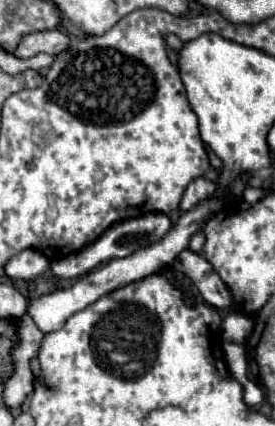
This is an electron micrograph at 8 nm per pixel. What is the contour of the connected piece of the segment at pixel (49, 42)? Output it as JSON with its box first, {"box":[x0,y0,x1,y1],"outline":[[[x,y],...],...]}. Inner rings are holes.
{"box":[16,30,70,58],"outline":[[[54,30],[54,32],[34,32],[30,36],[22,38],[22,44],[18,44],[16,48],[16,56],[18,58],[32,58],[40,52],[46,54],[60,54],[64,50],[70,48],[70,38],[64,30]]]}

